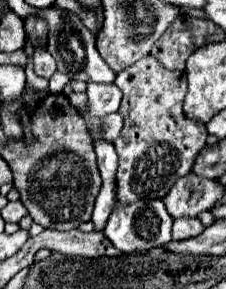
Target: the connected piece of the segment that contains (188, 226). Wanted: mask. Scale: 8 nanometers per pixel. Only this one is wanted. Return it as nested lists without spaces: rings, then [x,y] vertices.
[[[179,218],[173,222],[173,240],[195,238],[205,230],[199,218]]]

